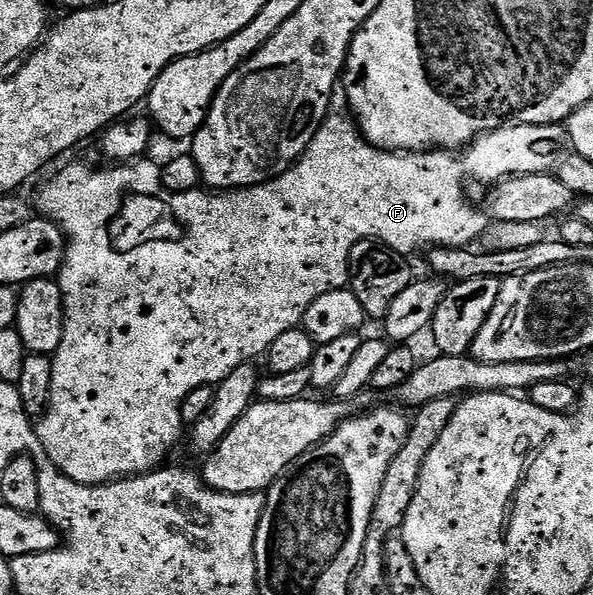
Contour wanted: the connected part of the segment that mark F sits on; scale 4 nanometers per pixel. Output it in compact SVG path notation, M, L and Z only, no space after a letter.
M330 115L330 116L327 116L327 119L326 119L326 122L324 122L324 123L323 123L323 124L322 124L322 126L321 126L321 127L320 127L320 131L316 131L316 135L315 135L315 136L314 136L314 138L313 138L313 139L312 139L312 143L311 143L311 144L310 144L310 145L309 145L309 146L308 146L308 147L307 147L307 149L306 149L306 150L305 150L305 151L304 151L304 155L303 155L303 156L302 156L302 158L301 158L301 159L300 159L300 160L298 160L298 161L297 161L297 163L295 163L295 164L294 164L294 166L293 166L293 167L292 167L292 168L291 168L291 169L289 169L289 171L288 171L288 172L287 172L287 173L285 173L285 174L284 174L284 175L280 175L280 176L279 176L279 177L277 177L277 178L276 178L276 179L272 179L272 180L271 180L271 181L265 181L265 183L264 183L264 184L263 184L263 185L253 185L253 186L252 186L252 187L248 187L248 188L247 188L247 189L236 189L236 190L233 190L233 191L199 191L199 190L198 190L198 189L193 189L193 190L192 190L192 191L188 191L188 192L187 192L187 193L173 193L173 192L172 192L172 191L168 191L168 190L167 190L167 189L165 189L165 188L164 188L164 186L163 186L163 185L162 185L162 170L161 170L161 168L159 168L159 166L158 166L158 165L157 165L157 164L156 164L156 165L155 165L155 166L154 166L154 165L153 165L153 163L152 163L152 162L150 162L150 159L139 159L139 160L136 160L136 161L132 161L132 162L129 162L129 163L118 163L118 164L115 164L115 165L114 165L114 166L113 166L113 167L106 167L106 168L110 168L110 169L89 169L89 167L88 167L88 166L86 166L86 165L70 165L70 166L68 166L68 167L67 167L67 169L62 169L62 170L60 170L60 171L59 171L59 173L58 173L58 174L56 174L56 175L55 175L55 177L54 177L54 178L52 178L52 179L51 179L51 181L50 181L50 182L48 182L48 183L47 183L47 185L46 185L46 186L44 186L44 187L43 187L43 189L42 189L42 190L40 190L40 191L39 191L39 193L38 193L38 205L37 205L37 201L36 201L36 209L37 209L37 212L38 212L38 213L39 213L39 214L41 214L41 216L43 216L43 217L45 217L45 218L46 218L46 220L47 220L47 221L54 221L54 222L55 222L55 223L57 223L57 224L58 224L58 225L61 225L61 226L62 226L62 231L63 231L63 233L65 233L65 234L66 234L66 240L67 240L67 242L68 242L68 244L67 244L67 246L66 246L66 260L65 260L65 261L63 261L63 262L62 262L62 268L61 268L61 270L60 270L60 272L59 272L59 273L58 273L58 274L57 274L57 277L56 277L56 280L57 280L57 283L58 283L58 285L59 285L59 287L61 287L61 289L62 289L62 294L64 294L64 296L65 296L65 297L66 297L66 323L65 323L65 325L64 325L64 339L63 339L63 340L62 340L62 343L61 343L61 345L60 345L60 347L59 347L59 348L58 348L58 352L57 352L57 353L55 353L55 354L53 354L53 357L52 357L52 360L53 360L53 362L54 362L54 370L53 370L53 371L52 371L52 399L51 399L51 400L50 400L50 406L49 406L49 407L47 407L47 409L46 409L46 414L45 414L45 415L44 415L44 416L43 416L43 417L42 417L42 418L40 418L40 420L39 420L39 421L38 421L38 422L37 422L37 425L36 425L36 432L37 432L37 435L38 435L38 438L39 438L39 439L40 439L40 443L41 443L41 444L42 444L42 446L43 446L43 447L44 447L44 451L48 451L48 459L52 459L52 463L53 463L53 464L54 464L54 466L56 466L56 468L57 468L57 469L58 469L58 470L60 470L60 472L62 472L62 473L63 473L63 474L64 474L64 475L68 475L68 479L72 479L72 480L73 480L73 481L75 481L75 482L76 482L76 483L80 483L80 484L81 484L81 485L109 485L109 484L110 484L110 482L112 482L112 481L121 481L121 480L123 480L123 479L125 479L125 478L127 478L127 477L137 477L137 476L139 476L139 475L141 475L141 474L143 474L143 473L152 473L152 472L154 472L154 470L156 470L156 469L161 469L161 468L163 468L163 466L165 466L165 465L166 465L166 464L167 464L167 461L166 461L166 456L168 456L168 455L169 455L169 453L170 453L170 452L172 452L172 451L173 451L173 449L174 449L174 444L176 444L176 443L177 443L177 441L178 441L178 440L180 440L180 439L181 439L181 437L182 437L182 440L183 440L183 437L184 437L184 426L183 426L183 423L182 423L182 404L183 404L183 403L184 403L184 399L185 399L185 398L186 398L186 397L187 397L187 395L188 395L188 394L190 394L190 393L191 393L191 392L192 392L192 391L196 391L196 390L197 390L197 389L199 389L199 388L200 388L200 387L204 387L204 386L205 386L205 385L208 385L208 386L211 386L211 387L217 387L217 386L219 386L219 385L221 385L221 384L222 384L222 380L223 380L223 379L225 379L225 377L227 377L227 376L228 376L228 375L232 375L232 371L236 371L236 367L240 367L240 366L241 366L241 365L245 365L245 364L247 364L247 363L250 363L250 362L253 362L253 361L254 361L254 360L255 360L255 359L258 359L258 358L254 358L254 357L258 357L258 356L260 356L260 355L261 355L261 353L262 353L262 356L263 356L263 354L265 354L265 353L266 353L266 352L267 352L267 351L269 351L269 350L270 350L270 348L271 348L271 347L272 347L272 343L276 343L276 339L277 339L277 338L278 338L278 336L280 336L280 335L284 335L284 331L288 331L288 330L289 330L289 329L297 329L297 328L299 328L299 326L301 326L301 323L302 323L302 316L303 316L303 315L305 315L305 313L306 313L306 312L307 312L307 311L308 311L308 307L312 307L312 303L316 303L316 299L317 299L317 298L318 298L318 297L319 297L319 296L320 296L320 295L324 295L324 294L325 294L325 293L327 293L327 292L328 292L328 291L332 291L332 290L333 290L333 289L344 289L344 288L347 288L347 286L349 286L349 283L350 283L350 252L351 252L351 251L352 251L352 247L356 247L356 243L360 243L360 242L361 242L361 241L369 241L369 240L371 240L371 239L373 239L373 240L376 240L376 241L383 241L383 242L384 242L384 243L385 243L385 245L387 245L387 246L388 246L388 247L392 247L392 248L393 248L393 249L395 249L395 251L396 251L396 252L397 252L397 253L401 253L401 254L403 254L403 255L411 255L411 254L410 254L410 253L414 253L414 252L416 252L416 251L417 251L417 249L422 249L422 248L424 248L424 249L423 249L423 250L425 250L425 249L426 249L426 248L427 248L427 247L437 247L437 248L439 248L439 249L465 249L465 248L467 248L467 247L470 247L470 246L473 246L473 245L474 245L474 244L475 244L475 242L477 242L477 240L478 240L478 236L479 236L479 235L481 235L481 234L482 234L482 233L483 233L483 231L484 231L484 230L485 230L485 229L486 229L486 226L487 226L487 224L488 224L488 217L487 217L487 214L486 214L486 213L485 213L485 212L483 212L483 210L482 210L482 209L481 209L481 208L479 208L479 206L478 206L478 209L479 209L479 210L478 210L478 209L477 209L477 207L476 207L476 206L474 206L474 205L473 205L473 203L472 203L472 202L470 202L470 201L469 201L469 199L468 199L468 198L466 198L466 193L465 193L465 191L464 191L464 190L462 190L462 184L464 184L464 183L465 183L465 181L466 181L466 180L468 180L468 179L469 179L469 177L475 177L475 179L476 179L476 180L478 180L478 181L490 181L490 182L489 182L489 183L497 183L497 182L500 182L500 181L505 181L505 180L506 180L506 178L508 178L508 177L520 177L520 176L522 176L522 174L523 174L523 173L550 173L550 172L551 172L551 170L553 170L553 169L554 169L554 168L555 168L555 166L557 166L557 165L558 165L558 164L559 164L559 161L560 161L560 158L561 158L561 157L562 157L562 156L563 156L563 153L564 153L564 150L562 150L562 148L564 148L564 147L565 147L565 148L567 148L567 145L568 145L568 134L567 134L567 132L566 132L566 130L565 130L565 128L563 128L563 126L562 126L562 125L561 125L561 124L556 124L556 125L507 125L507 126L506 126L506 128L505 128L505 129L498 129L498 130L497 130L497 131L495 131L495 132L494 132L494 133L483 133L483 134L481 134L481 136L479 136L479 137L478 137L478 138L477 138L477 140L475 140L475 141L474 141L474 142L473 142L473 144L471 144L471 145L470 145L470 146L469 146L469 148L467 148L467 149L466 149L466 150L465 150L465 152L463 152L463 153L462 153L462 154L461 154L461 155L455 155L455 154L454 154L454 153L453 153L453 152L450 152L450 151L419 151L419 152L417 152L417 153L399 153L399 152L397 152L397 151L387 151L387 150L385 150L385 149L377 149L377 148L376 148L376 146L375 146L375 145L370 145L370 144L368 144L368 142L367 142L367 141L366 141L366 138L365 138L365 137L363 137L363 135L362 135L362 131L361 131L361 129L359 129L359 128L358 128L358 126L357 126L357 124L355 124L355 122L354 122L354 121L353 121L353 120L351 120L351 118L350 118L350 117L349 117L349 116L346 116L346 117L347 117L347 118L346 118L346 117L334 117L334 116L335 116L335 115Z

